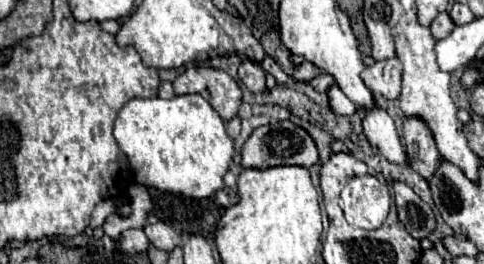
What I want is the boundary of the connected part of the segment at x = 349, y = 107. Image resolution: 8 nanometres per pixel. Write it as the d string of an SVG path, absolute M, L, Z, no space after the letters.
M339 86L329 88L327 94L329 94L329 104L331 104L331 110L333 110L333 112L337 112L337 114L341 114L341 116L351 116L351 114L355 114L357 106L339 90Z

